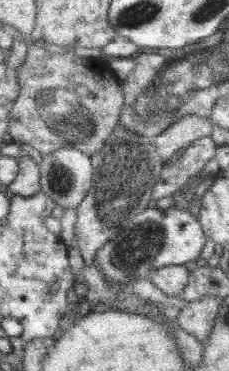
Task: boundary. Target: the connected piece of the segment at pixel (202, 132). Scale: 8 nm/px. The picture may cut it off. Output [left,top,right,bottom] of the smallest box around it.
[153,114,213,162]

